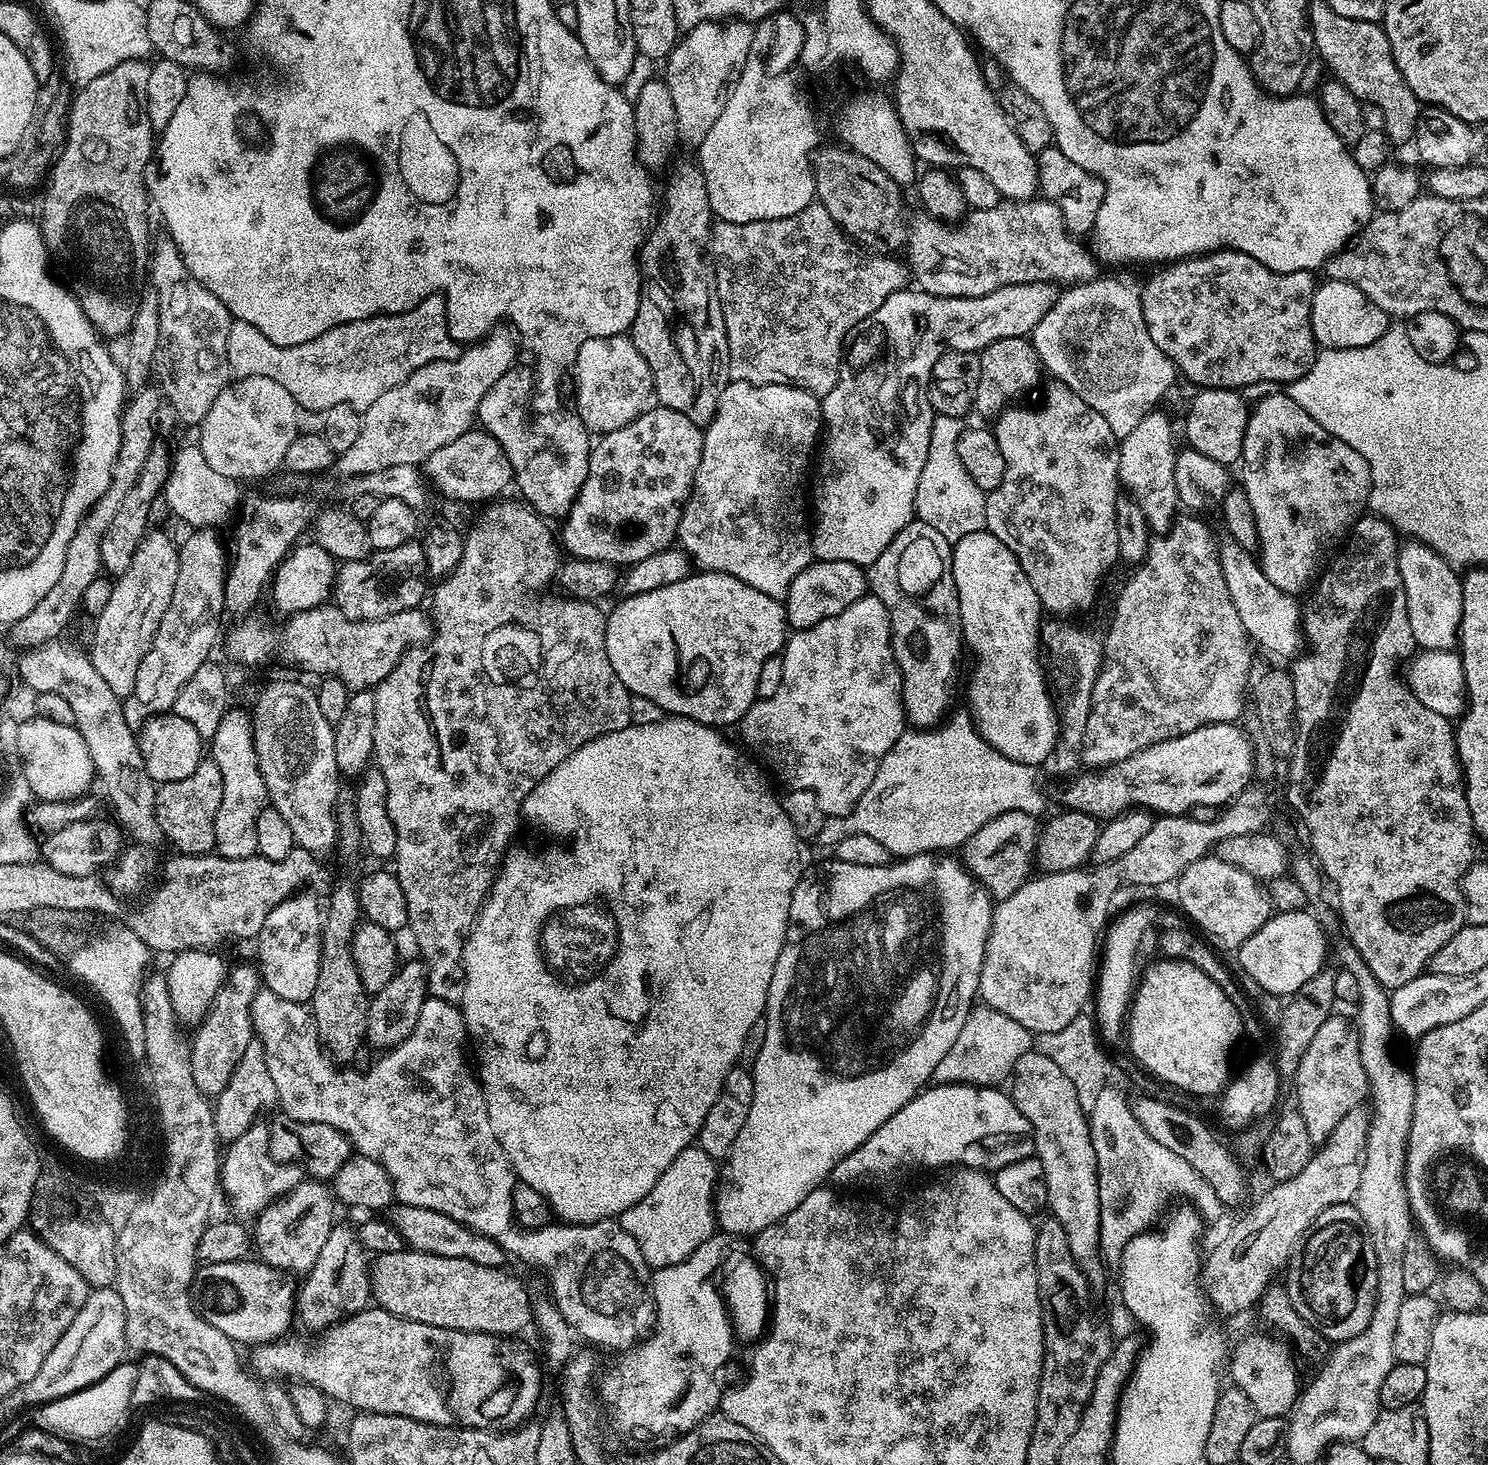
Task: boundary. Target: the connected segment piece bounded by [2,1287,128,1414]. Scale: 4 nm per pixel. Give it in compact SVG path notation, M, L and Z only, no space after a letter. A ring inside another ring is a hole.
M115 1287L93 1289L62 1338L42 1362L42 1369L30 1382L10 1391L2 1400L11 1405L11 1411L17 1414L26 1406L36 1408L48 1404L58 1397L68 1397L100 1381L110 1370L123 1363L123 1354L128 1348L125 1328L126 1310L122 1296Z

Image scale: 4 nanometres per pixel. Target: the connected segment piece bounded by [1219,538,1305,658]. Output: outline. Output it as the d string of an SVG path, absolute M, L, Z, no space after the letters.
M1225 539L1219 550L1222 578L1226 578L1230 598L1234 598L1234 607L1238 610L1238 618L1242 618L1242 626L1246 626L1248 639L1276 656L1295 657L1305 643L1301 601L1296 601L1299 599L1293 593L1278 590L1278 586L1266 578L1259 559L1249 549L1238 546L1238 542Z

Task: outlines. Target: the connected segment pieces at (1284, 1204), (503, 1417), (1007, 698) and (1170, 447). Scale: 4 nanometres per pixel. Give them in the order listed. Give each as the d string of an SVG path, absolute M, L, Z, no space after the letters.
M1363 1107L1351 1108L1338 1122L1338 1126L1328 1135L1328 1139L1313 1151L1312 1157L1306 1166L1293 1176L1273 1183L1252 1205L1247 1205L1248 1213L1217 1242L1212 1253L1207 1253L1200 1269L1200 1282L1208 1297L1211 1307L1226 1315L1232 1316L1235 1312L1244 1312L1247 1308L1255 1309L1268 1285L1273 1283L1276 1271L1283 1269L1292 1257L1294 1246L1298 1238L1308 1229L1310 1222L1322 1214L1331 1204L1346 1204L1355 1197L1358 1182L1362 1178L1364 1165L1364 1143L1368 1137L1370 1116Z
M369 1306L363 1312L355 1312L347 1320L323 1329L322 1336L324 1340L309 1348L306 1341L289 1338L257 1344L251 1349L251 1371L260 1378L275 1377L272 1376L275 1372L280 1376L293 1376L293 1381L312 1384L333 1401L341 1400L356 1408L352 1410L398 1414L427 1424L457 1424L466 1428L519 1428L531 1417L528 1415L540 1400L540 1368L536 1365L536 1356L520 1338L511 1335L444 1329Z
M987 530L955 540L952 544L952 573L960 607L962 640L967 651L969 648L976 655L976 669L968 684L966 705L976 731L995 755L1040 766L1044 759L1047 761L1053 755L1060 723L1049 677L1048 680L1044 677L1046 664L1040 646L1042 609L1038 594L1034 594L1034 586L1030 586L1030 578L1026 578L1026 570L1022 570L1016 555Z
M1150 410L1142 418L1142 422L1138 422L1138 426L1134 426L1134 430L1130 430L1130 434L1126 434L1119 441L1120 445L1120 483L1123 491L1132 498L1134 502L1142 508L1142 513L1146 516L1146 522L1153 533L1159 534L1168 531L1172 527L1173 520L1177 519L1178 505L1180 504L1178 490L1175 488L1174 466L1178 444L1172 437L1172 420L1164 412L1156 412L1160 410Z

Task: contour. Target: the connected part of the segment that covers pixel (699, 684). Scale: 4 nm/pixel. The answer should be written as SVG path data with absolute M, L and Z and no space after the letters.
M700 570L678 582L662 586L658 590L646 590L646 594L625 596L619 602L621 604L613 612L607 613L608 621L606 622L606 654L610 658L610 666L614 666L614 674L618 674L618 678L622 678L622 682L628 687L628 691L632 695L650 698L650 702L654 702L654 706L658 706L669 716L685 716L688 720L697 720L699 724L739 725L750 710L750 706L756 703L758 699L756 695L758 673L762 671L762 665L783 649L786 637L790 632L788 616L784 613L784 606L781 601L770 598L770 594L762 594L762 590L754 590L754 586L750 586L730 574L722 574L721 572Z

